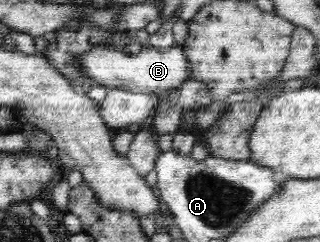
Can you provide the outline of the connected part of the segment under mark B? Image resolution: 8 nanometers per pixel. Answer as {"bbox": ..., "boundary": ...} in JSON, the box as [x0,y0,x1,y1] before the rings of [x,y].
{"bbox":[78,46,188,98],"boundary":[[[95,46],[78,57],[78,65],[93,84],[107,89],[119,88],[133,93],[151,94],[158,98],[171,96],[173,91],[188,79],[188,61],[181,46],[173,46],[161,51],[153,47],[143,47],[138,54],[124,53],[113,47]]]}

